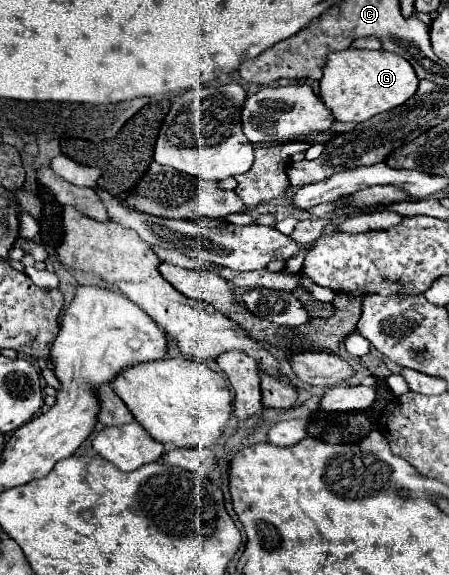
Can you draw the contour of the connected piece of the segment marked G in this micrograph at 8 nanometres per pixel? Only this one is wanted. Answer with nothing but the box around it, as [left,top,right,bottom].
[320,50,418,122]

